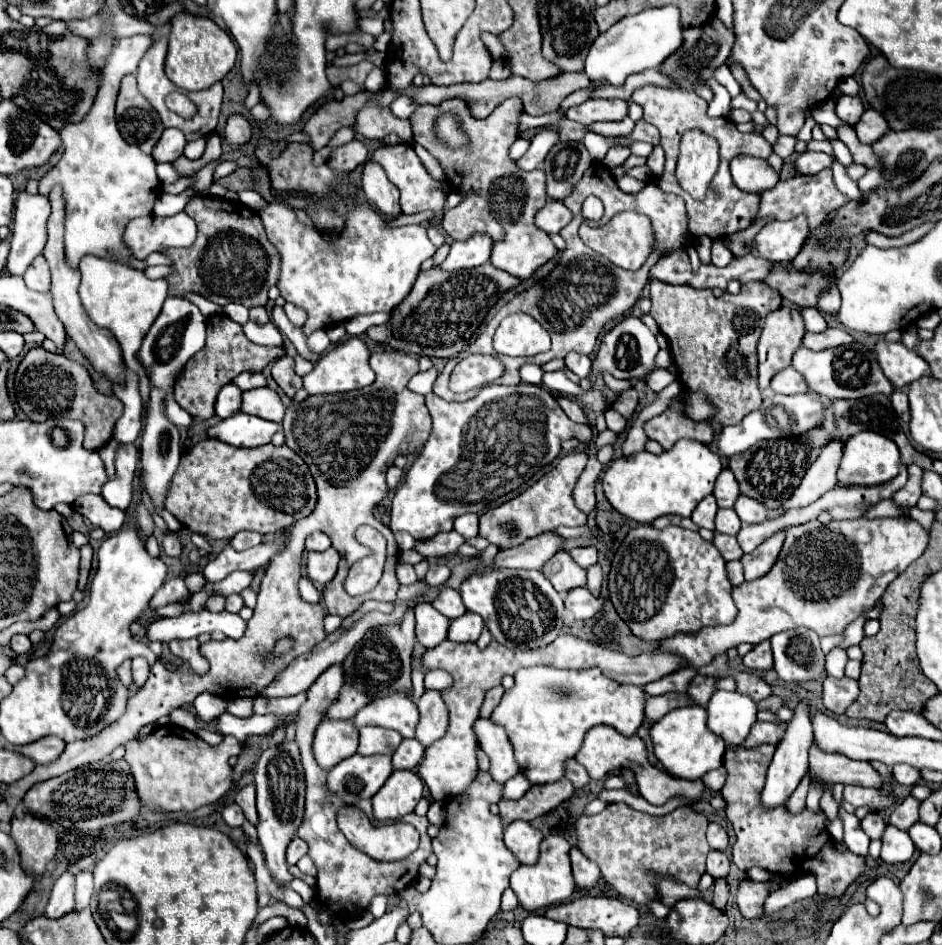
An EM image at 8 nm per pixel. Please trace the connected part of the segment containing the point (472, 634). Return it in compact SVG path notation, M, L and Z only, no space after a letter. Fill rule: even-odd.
M467 613L461 615L459 619L451 621L449 627L449 639L455 643L475 643L483 631L483 619L479 615Z

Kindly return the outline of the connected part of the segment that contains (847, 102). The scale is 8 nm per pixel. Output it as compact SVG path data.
M841 95L839 99L837 99L837 115L843 119L843 121L847 121L849 125L855 125L857 121L859 121L859 117L861 117L861 113L865 111L865 107L863 107L863 101L855 95L855 97L849 97L849 95Z

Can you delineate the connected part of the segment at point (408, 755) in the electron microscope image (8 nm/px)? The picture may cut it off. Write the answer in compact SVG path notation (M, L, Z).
M403 739L393 753L393 769L415 769L425 755L425 747L417 739Z

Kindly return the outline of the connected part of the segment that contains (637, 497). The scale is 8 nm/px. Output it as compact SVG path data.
M679 439L661 455L641 451L631 457L619 457L611 461L601 483L609 503L621 515L639 523L651 523L653 519L671 513L691 517L699 501L713 493L715 479L721 469L723 465L719 455L715 455L707 445L697 443L695 439Z

